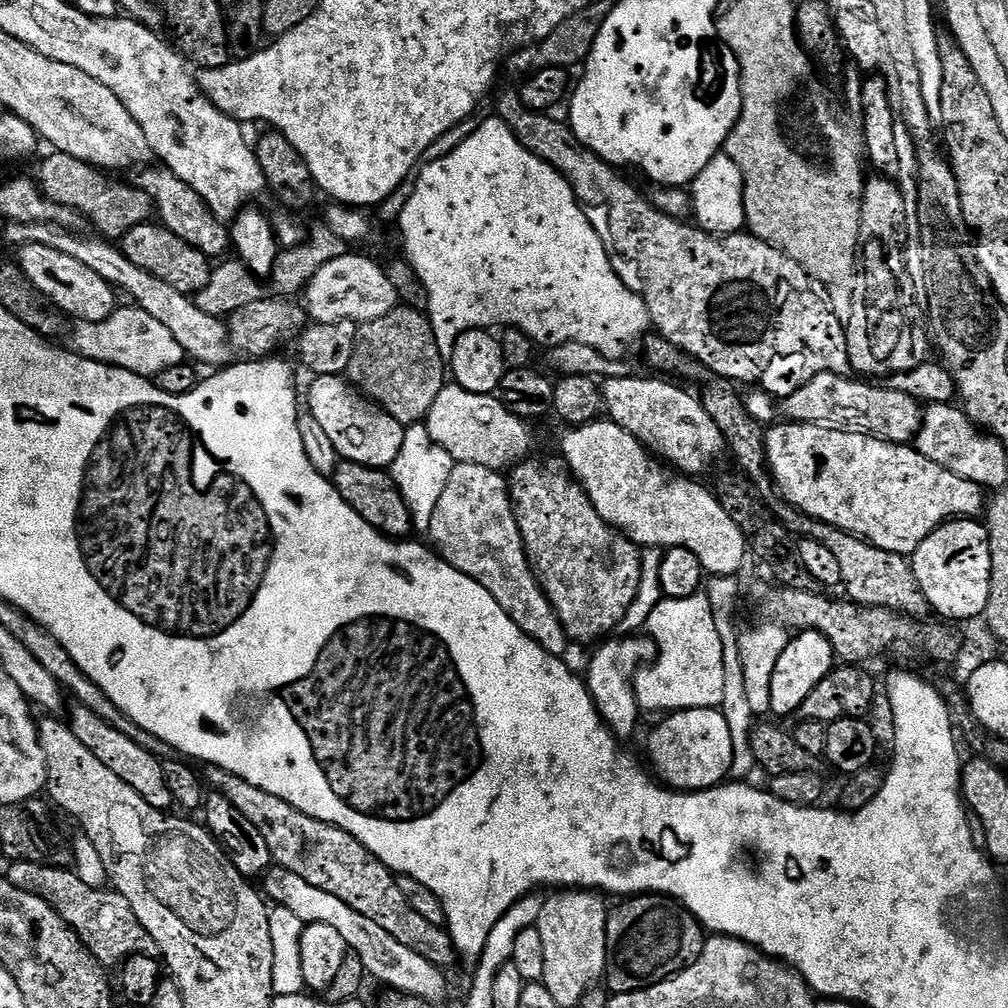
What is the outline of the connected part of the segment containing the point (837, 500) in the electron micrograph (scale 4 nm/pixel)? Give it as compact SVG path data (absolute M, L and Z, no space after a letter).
M783 423L769 427L764 434L768 471L772 473L777 493L799 512L841 528L851 536L860 536L882 550L911 557L934 530L949 520L976 518L985 511L985 489L966 478L958 478L958 474L950 474L938 462L930 462L914 446L882 442L822 424Z

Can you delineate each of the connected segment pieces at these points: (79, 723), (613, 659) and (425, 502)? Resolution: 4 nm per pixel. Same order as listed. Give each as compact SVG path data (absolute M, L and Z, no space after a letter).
M76 704L73 709L73 712L66 716L66 723L71 728L74 738L78 738L78 742L82 742L82 746L86 746L86 750L90 750L90 754L94 754L98 762L102 762L102 766L107 766L111 772L118 774L118 778L122 778L126 786L130 786L146 802L150 802L150 806L161 810L171 809L172 795L166 787L161 757L150 754L150 750L142 750L142 746L138 746L134 738L126 738L122 730L114 730L114 726L98 718L94 710L81 704Z
M628 634L623 638L625 640L605 639L599 645L601 648L593 654L592 665L588 668L588 676L586 675L588 693L608 729L617 738L632 736L636 732L636 723L642 719L642 713L636 701L634 681L641 667L656 659L656 643L647 635Z
M423 423L405 427L402 438L402 450L398 450L398 458L394 458L390 475L398 486L402 498L412 515L415 531L427 533L430 518L434 518L434 509L438 507L438 498L442 498L442 490L446 490L446 482L450 482L450 474L454 461L450 454L434 438L430 438L427 427Z

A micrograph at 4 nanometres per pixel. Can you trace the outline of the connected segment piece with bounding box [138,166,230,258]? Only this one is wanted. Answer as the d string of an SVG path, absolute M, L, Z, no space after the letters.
M145 167L141 171L145 172L141 174L138 186L151 198L159 223L174 234L178 234L178 238L182 238L182 242L190 242L190 246L202 250L202 254L206 254L209 258L217 258L216 256L222 255L224 251L229 251L229 225L225 221L219 220L210 210L210 206L206 206L204 199L198 194L194 194L194 190L190 190L190 186L186 186L186 182L182 182L182 178L178 178L166 167L152 167Z

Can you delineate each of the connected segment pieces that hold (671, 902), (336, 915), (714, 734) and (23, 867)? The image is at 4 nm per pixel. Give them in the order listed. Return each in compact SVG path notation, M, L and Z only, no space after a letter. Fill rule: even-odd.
M641 894L621 899L617 904L620 905L609 911L606 922L606 966L602 980L609 993L641 992L644 988L670 980L702 954L706 929L679 900L659 894Z
M279 866L273 867L263 877L262 892L273 905L285 908L298 914L304 924L325 924L334 926L338 934L342 934L342 942L346 942L349 953L355 954L362 962L365 973L376 980L381 980L385 989L404 992L410 996L422 997L434 1006L444 1001L448 992L445 971L432 963L412 948L403 946L382 926L370 922L370 918L362 918L358 910L350 910L342 898L334 898L334 894L326 894L326 890L318 890L318 886L310 886L306 878L298 878L290 870Z
M691 708L667 715L648 738L648 760L659 783L677 792L705 792L725 783L732 771L732 737L722 711Z
M17 860L7 866L9 868L6 869L6 875L9 882L18 886L18 890L41 896L71 926L84 947L92 952L92 957L100 965L120 966L131 956L160 956L155 935L147 927L144 929L140 925L133 901L127 900L121 892L86 886L86 882L82 882L82 878L78 878L75 871L68 869L67 872L67 867L64 866L35 864L25 860Z

